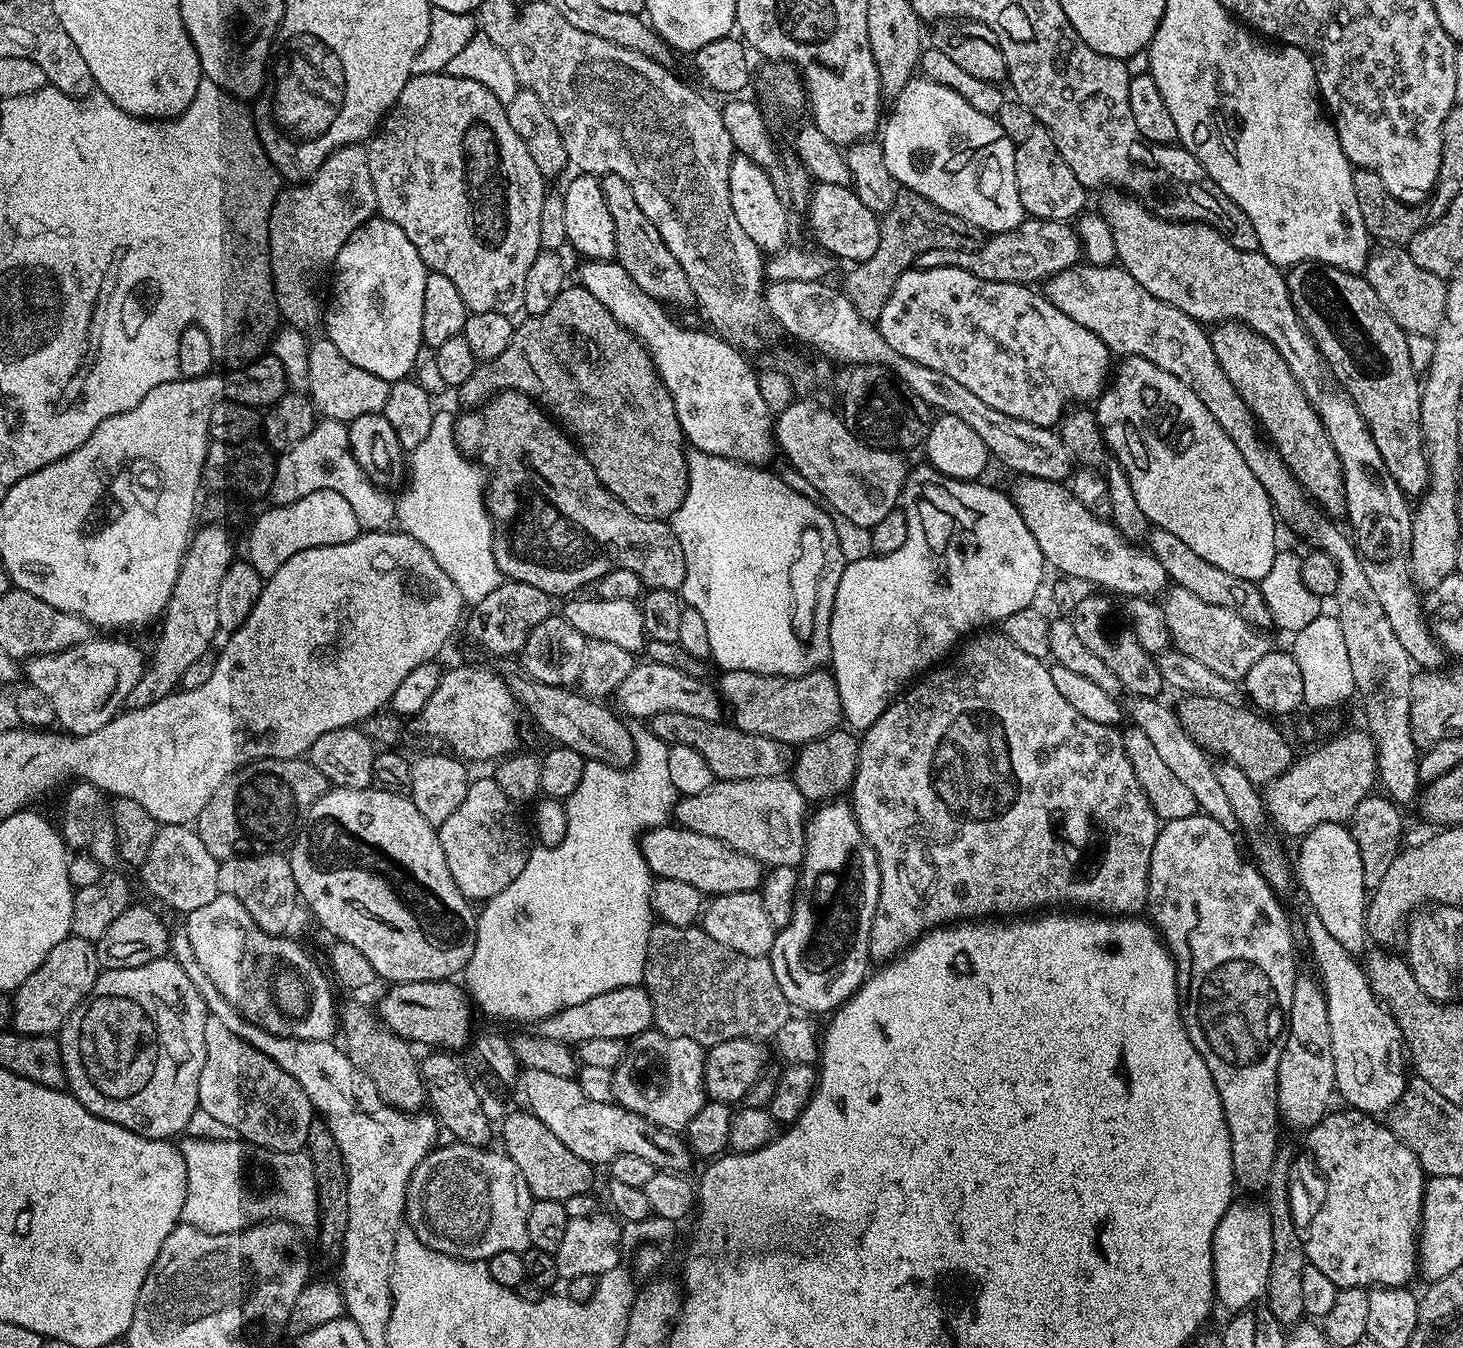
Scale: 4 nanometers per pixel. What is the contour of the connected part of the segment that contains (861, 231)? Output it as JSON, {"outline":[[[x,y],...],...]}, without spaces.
{"outline":[[[817,183],[811,189],[806,211],[817,245],[829,255],[857,264],[871,259],[874,252],[881,249],[879,217],[860,202],[855,189],[849,185]]]}

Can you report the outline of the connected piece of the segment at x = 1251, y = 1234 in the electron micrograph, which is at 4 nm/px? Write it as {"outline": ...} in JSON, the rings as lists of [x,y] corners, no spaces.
{"outline":[[[1256,1198],[1246,1199],[1250,1200],[1233,1199],[1222,1214],[1212,1239],[1212,1286],[1214,1296],[1219,1307],[1221,1304],[1222,1307],[1229,1308],[1229,1313],[1232,1314],[1251,1309],[1257,1302],[1263,1301],[1268,1290],[1268,1279],[1270,1278],[1272,1227],[1270,1226],[1268,1206],[1267,1203],[1261,1201],[1259,1204]]]}

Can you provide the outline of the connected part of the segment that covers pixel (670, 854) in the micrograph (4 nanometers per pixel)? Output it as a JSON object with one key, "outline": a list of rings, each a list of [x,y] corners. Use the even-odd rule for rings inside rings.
{"outline":[[[679,826],[650,828],[639,837],[638,843],[653,877],[686,882],[686,886],[690,886],[697,893],[708,892],[712,896],[722,896],[722,878],[732,876],[726,874],[726,870],[736,868],[734,858],[740,853],[738,849],[726,846],[720,840]]]}

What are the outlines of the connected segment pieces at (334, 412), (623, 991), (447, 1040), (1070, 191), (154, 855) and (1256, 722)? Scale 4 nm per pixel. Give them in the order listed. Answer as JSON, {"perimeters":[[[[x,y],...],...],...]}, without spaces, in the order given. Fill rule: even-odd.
{"perimeters":[[[[326,338],[312,340],[308,346],[308,374],[306,377],[307,395],[317,413],[326,420],[343,420],[350,422],[354,418],[362,418],[366,414],[381,414],[386,406],[386,398],[390,398],[392,384],[378,378],[378,374],[370,374],[370,370],[362,370],[362,366],[354,366],[347,358],[342,358],[338,346]]],[[[637,986],[606,990],[606,994],[598,994],[595,998],[586,998],[586,1002],[578,1002],[578,1006],[566,1006],[566,1010],[558,1010],[558,1014],[550,1014],[550,1018],[539,1021],[538,1034],[542,1038],[554,1038],[554,1042],[569,1046],[580,1045],[588,1039],[628,1042],[633,1036],[649,1031],[653,1024],[652,999],[648,997],[648,989]]],[[[452,980],[406,982],[393,984],[387,990],[389,992],[380,1000],[378,1015],[384,1027],[395,1036],[400,1036],[413,1045],[429,1044],[427,1047],[432,1050],[441,1046],[448,1050],[456,1050],[452,1048],[462,1047],[467,1042],[468,1035],[469,1040],[473,1035],[473,1009],[470,1007],[465,989],[459,983]]],[[[1039,122],[1034,124],[1025,139],[1016,144],[1014,178],[1018,186],[1018,198],[1029,217],[1068,222],[1085,211],[1084,203],[1087,202],[1089,193],[1059,154],[1049,130]]],[[[166,824],[157,827],[150,848],[138,866],[140,880],[148,887],[152,896],[157,896],[168,908],[177,908],[181,914],[193,912],[198,906],[206,906],[206,902],[214,902],[220,892],[218,886],[218,870],[220,864],[202,846],[202,838],[198,838],[195,827],[187,824]]],[[[1187,695],[1176,706],[1176,713],[1183,728],[1197,745],[1211,755],[1220,755],[1225,761],[1238,765],[1246,778],[1260,786],[1260,748],[1264,746],[1264,730],[1277,734],[1280,728],[1265,715],[1253,709],[1236,708],[1233,701],[1206,697],[1206,695]]]]}

